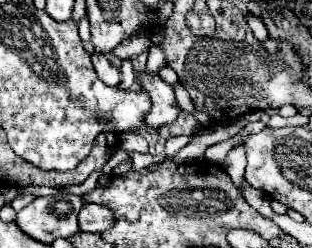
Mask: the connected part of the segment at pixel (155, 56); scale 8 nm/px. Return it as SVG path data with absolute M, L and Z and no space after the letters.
M151 44L151 48L149 48L149 72L157 74L161 66L165 66L165 54L163 54L159 44Z

